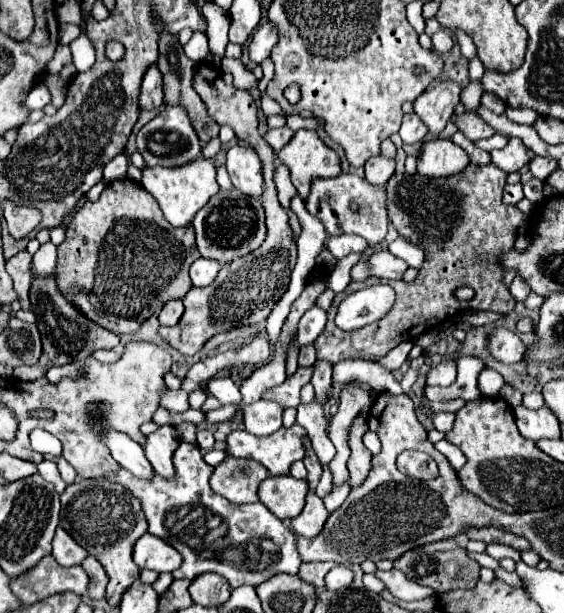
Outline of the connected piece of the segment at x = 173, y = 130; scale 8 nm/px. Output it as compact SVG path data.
M166 106L158 116L154 116L146 126L142 126L142 130L136 136L136 146L148 166L162 164L172 168L188 164L190 160L200 156L200 142L194 128L188 122L186 110L180 110L176 106Z

